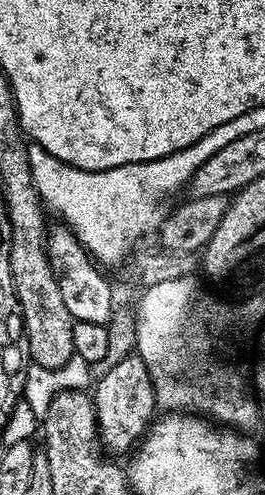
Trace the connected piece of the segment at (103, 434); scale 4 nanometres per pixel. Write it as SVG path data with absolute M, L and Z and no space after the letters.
M138 354L121 358L121 362L109 366L102 374L104 376L96 382L93 391L100 445L108 453L130 453L157 416L153 377L149 374L149 366L145 366Z

